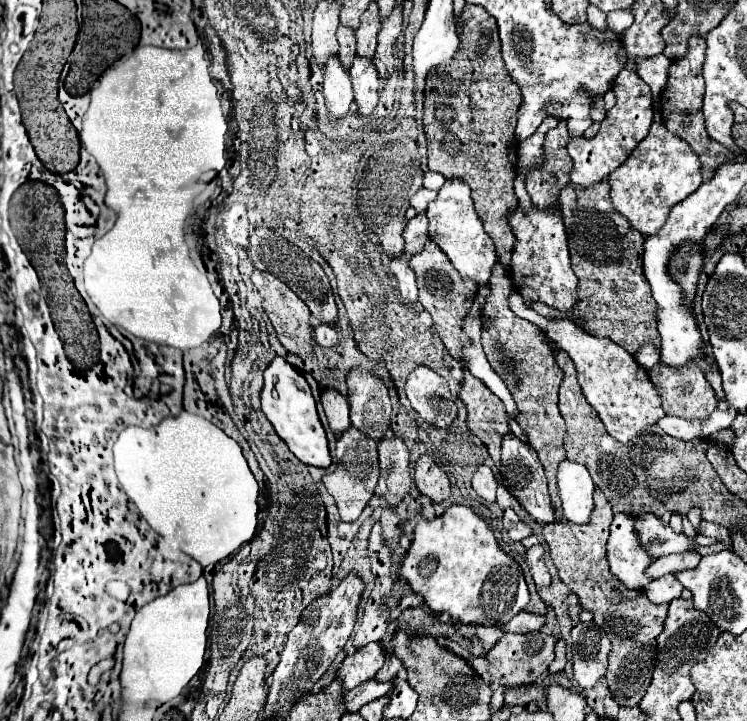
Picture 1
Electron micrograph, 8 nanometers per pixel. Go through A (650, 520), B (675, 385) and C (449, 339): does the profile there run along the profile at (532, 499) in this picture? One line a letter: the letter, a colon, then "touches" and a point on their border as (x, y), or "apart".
A: apart
B: apart
C: apart

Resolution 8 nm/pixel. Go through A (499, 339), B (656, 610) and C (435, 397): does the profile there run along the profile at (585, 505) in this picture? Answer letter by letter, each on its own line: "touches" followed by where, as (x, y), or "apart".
A: touches (558, 489)
B: touches (591, 512)
C: apart

